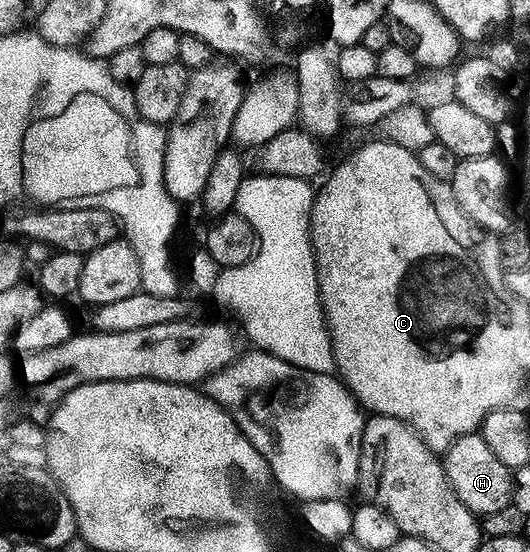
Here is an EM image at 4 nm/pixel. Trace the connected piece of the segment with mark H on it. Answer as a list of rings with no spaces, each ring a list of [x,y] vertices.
[[[479,431],[457,438],[442,453],[442,463],[454,494],[458,494],[460,501],[477,517],[494,514],[494,510],[502,510],[502,506],[512,502],[512,469],[498,462]]]

